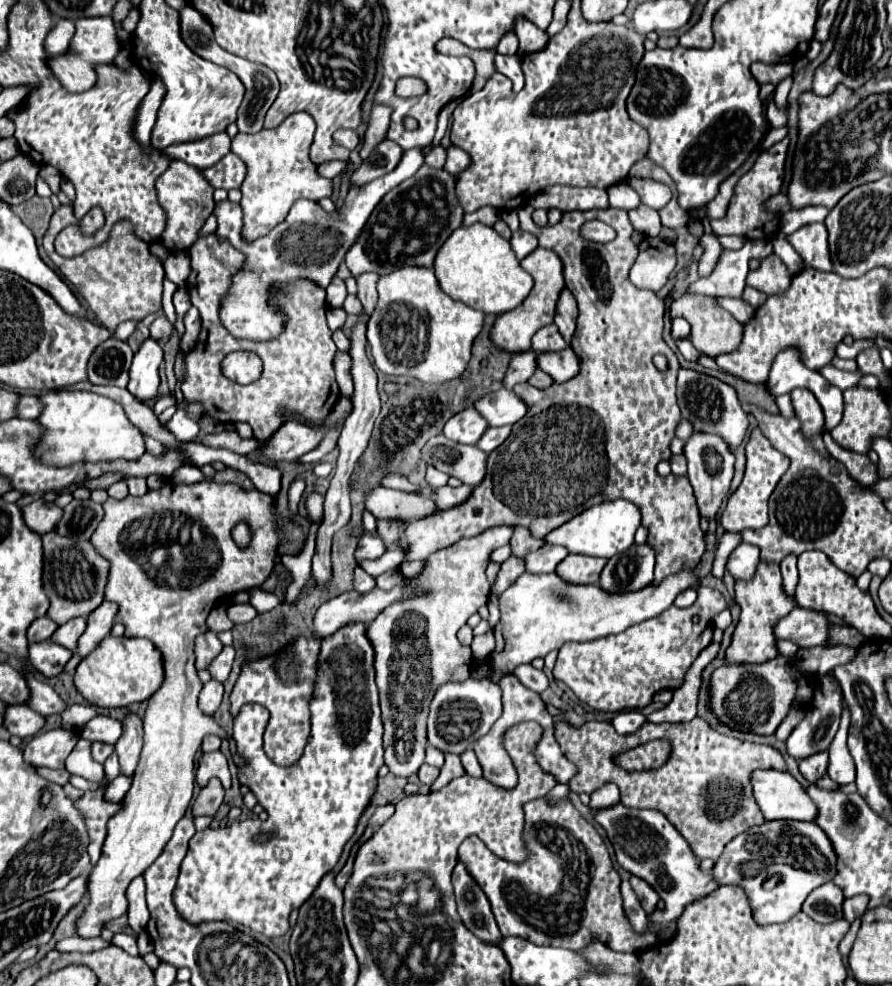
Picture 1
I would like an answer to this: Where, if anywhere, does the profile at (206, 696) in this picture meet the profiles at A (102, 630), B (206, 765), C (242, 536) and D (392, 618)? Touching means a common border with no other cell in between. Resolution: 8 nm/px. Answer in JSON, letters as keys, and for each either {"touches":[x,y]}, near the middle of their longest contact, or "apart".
{"A":"apart","B":"apart","C":"apart","D":"apart"}

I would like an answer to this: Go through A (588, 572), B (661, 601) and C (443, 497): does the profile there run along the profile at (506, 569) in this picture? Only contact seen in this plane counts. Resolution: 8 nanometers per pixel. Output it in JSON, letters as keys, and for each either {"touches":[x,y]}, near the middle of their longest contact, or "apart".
{"A":"apart","B":{"touches":[511,584]},"C":"apart"}

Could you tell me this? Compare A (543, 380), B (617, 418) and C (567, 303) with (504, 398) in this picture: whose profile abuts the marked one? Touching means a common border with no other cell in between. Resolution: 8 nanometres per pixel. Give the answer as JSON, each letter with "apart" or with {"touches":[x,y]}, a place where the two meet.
{"A":"apart","B":{"touches":[524,402]},"C":"apart"}

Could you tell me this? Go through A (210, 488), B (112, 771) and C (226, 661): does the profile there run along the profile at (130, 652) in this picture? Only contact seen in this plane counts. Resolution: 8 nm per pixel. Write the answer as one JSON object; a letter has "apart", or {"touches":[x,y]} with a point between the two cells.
{"A":{"touches":[160,654]},"B":"apart","C":"apart"}

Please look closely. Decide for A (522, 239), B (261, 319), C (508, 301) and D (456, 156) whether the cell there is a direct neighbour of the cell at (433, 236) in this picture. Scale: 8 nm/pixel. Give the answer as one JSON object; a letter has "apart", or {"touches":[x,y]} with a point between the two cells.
{"A":"apart","B":{"touches":[377,206]},"C":{"touches":[444,243]},"D":{"touches":[450,172]}}

